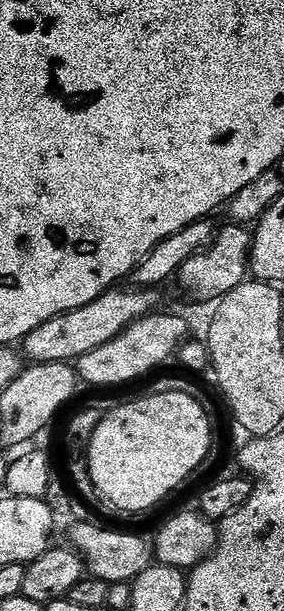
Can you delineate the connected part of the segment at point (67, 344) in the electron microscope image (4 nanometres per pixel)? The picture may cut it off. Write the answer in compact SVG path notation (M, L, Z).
M125 287L111 288L103 295L99 295L99 299L87 303L87 307L79 307L75 311L55 315L55 319L47 319L47 323L35 327L35 331L28 333L24 339L24 356L30 362L39 365L76 363L88 352L95 351L96 348L115 339L136 320L154 312L154 294L150 290L136 287L121 288Z

